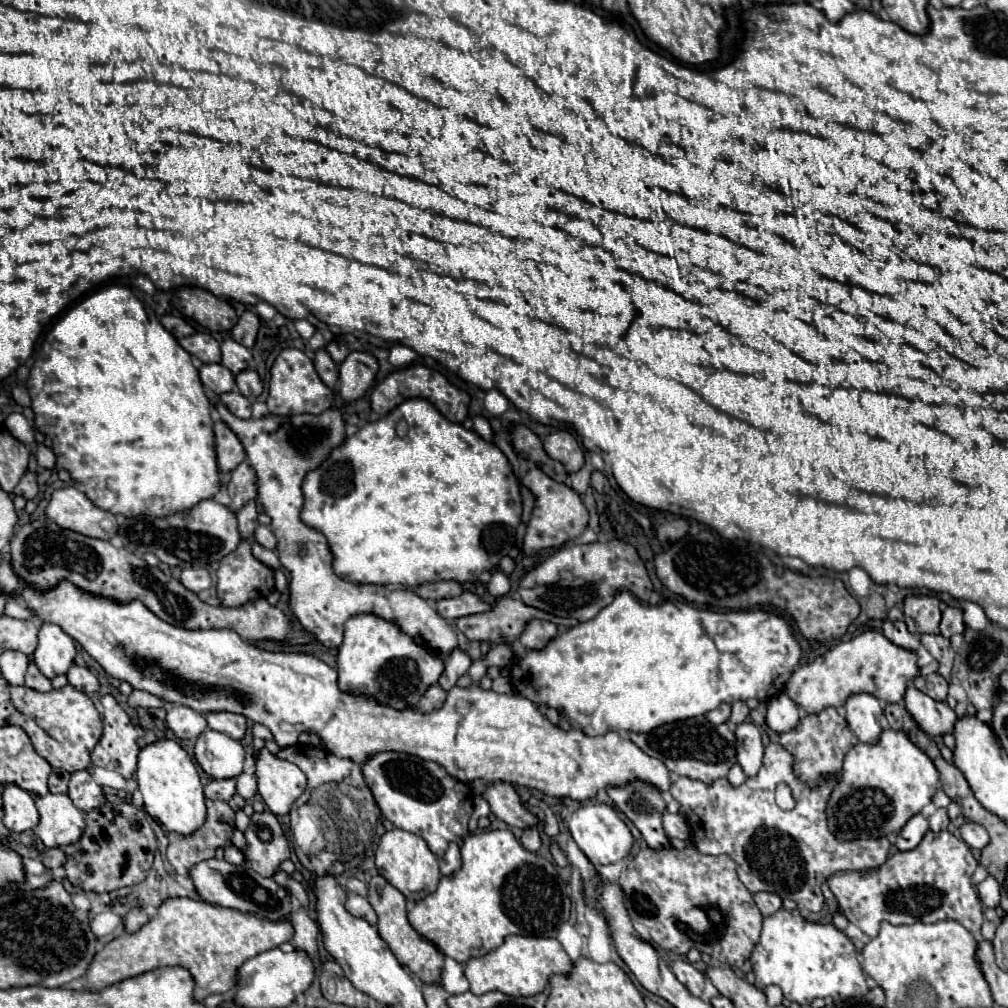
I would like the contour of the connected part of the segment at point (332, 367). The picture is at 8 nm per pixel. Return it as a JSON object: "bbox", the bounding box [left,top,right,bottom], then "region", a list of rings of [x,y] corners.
{"bbox":[314,350,338,388],"region":[[[318,350],[316,352],[316,358],[314,358],[314,366],[316,366],[316,372],[318,376],[322,378],[322,382],[330,388],[334,388],[336,380],[338,380],[338,364],[332,362],[330,354],[326,350]]]}

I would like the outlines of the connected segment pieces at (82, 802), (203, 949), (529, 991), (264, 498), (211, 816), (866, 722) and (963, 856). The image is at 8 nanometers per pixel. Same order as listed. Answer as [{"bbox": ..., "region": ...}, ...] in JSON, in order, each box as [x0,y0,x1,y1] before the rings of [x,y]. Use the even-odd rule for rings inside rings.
[{"bbox":[68,770,106,812],"region":[[[88,770],[72,772],[70,782],[68,782],[68,796],[84,812],[88,812],[88,810],[100,806],[102,802],[106,802],[102,786],[92,778],[92,774]]]},{"bbox":[88,898,294,1002],"region":[[[168,898],[158,914],[138,932],[124,932],[100,950],[88,968],[88,990],[102,990],[124,978],[144,974],[160,966],[184,966],[196,980],[194,998],[202,1002],[210,994],[224,994],[236,988],[236,970],[252,956],[276,948],[294,936],[288,920],[268,922],[256,914],[242,914],[232,908],[208,904],[204,900]]]},{"bbox":[466,936,572,996],"region":[[[508,936],[504,944],[482,958],[470,958],[466,962],[466,978],[470,982],[472,994],[486,994],[492,990],[510,996],[534,996],[546,990],[550,976],[556,972],[568,972],[572,966],[568,954],[554,938],[534,938],[534,936]]]},{"bbox":[216,404,458,656],"region":[[[224,404],[216,406],[222,420],[236,432],[236,436],[240,438],[240,442],[246,448],[248,454],[248,462],[250,466],[256,470],[258,474],[258,502],[264,506],[264,512],[272,518],[272,532],[278,538],[278,556],[282,566],[290,572],[290,608],[294,610],[298,622],[316,636],[318,642],[322,642],[326,648],[338,648],[342,642],[342,628],[344,622],[360,612],[370,612],[376,616],[382,616],[386,620],[396,622],[406,634],[414,636],[416,642],[426,644],[428,648],[436,650],[442,656],[448,656],[448,652],[452,652],[452,648],[458,646],[456,634],[452,632],[452,628],[448,626],[448,622],[444,618],[438,616],[438,612],[434,610],[432,602],[420,598],[412,588],[400,588],[400,590],[388,590],[386,586],[374,586],[374,584],[352,584],[340,576],[334,574],[332,570],[332,550],[328,546],[326,536],[316,530],[306,526],[300,520],[300,510],[304,506],[304,496],[302,496],[302,482],[306,478],[308,472],[316,470],[320,466],[320,462],[324,462],[328,458],[328,454],[336,448],[340,448],[346,440],[346,422],[344,416],[338,408],[328,408],[322,414],[292,414],[292,416],[276,416],[276,414],[264,414],[260,418],[236,418]],[[306,548],[306,556],[298,556],[298,550]]]},{"bbox":[166,800,234,876],"region":[[[206,800],[208,816],[206,822],[194,830],[190,836],[170,834],[170,844],[166,858],[176,868],[176,872],[188,876],[188,870],[208,858],[214,858],[218,846],[226,846],[234,832],[234,810],[228,802]]]},{"bbox":[846,694,882,742],"region":[[[852,694],[848,696],[846,704],[846,722],[850,730],[858,736],[860,742],[878,742],[878,736],[882,732],[880,716],[882,716],[882,704],[872,694]]]},{"bbox":[828,830,984,938],"region":[[[942,830],[938,832],[938,842],[936,834],[928,832],[914,850],[896,852],[876,868],[836,872],[828,878],[828,886],[848,922],[858,926],[870,938],[878,934],[880,922],[884,920],[890,924],[930,924],[948,918],[960,922],[970,934],[980,938],[984,908],[980,896],[972,888],[976,866],[978,862],[970,846],[948,830]]]}]

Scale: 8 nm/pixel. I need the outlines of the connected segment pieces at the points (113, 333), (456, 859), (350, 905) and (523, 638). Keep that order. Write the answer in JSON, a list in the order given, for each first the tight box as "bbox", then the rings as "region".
[{"bbox":[28,286,220,518],"region":[[[108,286],[100,292],[94,292],[80,304],[76,304],[44,338],[42,348],[34,360],[28,378],[28,392],[32,398],[34,410],[34,426],[38,432],[44,432],[52,440],[52,450],[56,454],[56,468],[64,468],[70,476],[84,486],[84,494],[102,510],[122,516],[152,516],[166,518],[168,514],[192,510],[200,500],[214,498],[220,492],[220,468],[216,466],[216,446],[212,438],[212,416],[210,402],[204,394],[204,386],[200,382],[198,370],[192,366],[192,356],[178,344],[178,340],[164,330],[160,320],[152,310],[146,310],[144,304],[132,296],[130,288],[124,286]]]},{"bbox":[440,842,462,876],"region":[[[452,842],[446,850],[446,854],[440,858],[440,872],[444,876],[450,876],[452,872],[456,872],[460,868],[460,864],[462,864],[460,862],[460,848],[456,842]]]},{"bbox":[346,892,376,926],"region":[[[348,892],[346,908],[348,908],[348,912],[350,912],[350,914],[360,916],[360,918],[368,920],[372,926],[376,926],[376,912],[372,910],[372,906],[370,906],[370,902],[368,902],[366,898],[362,898],[362,896],[358,896],[358,894]]]},{"bbox":[520,620,558,650],"region":[[[532,620],[528,622],[528,626],[524,628],[524,634],[520,634],[520,642],[530,648],[530,650],[538,650],[544,648],[548,644],[548,640],[552,640],[556,636],[558,628],[552,622],[546,620]]]}]

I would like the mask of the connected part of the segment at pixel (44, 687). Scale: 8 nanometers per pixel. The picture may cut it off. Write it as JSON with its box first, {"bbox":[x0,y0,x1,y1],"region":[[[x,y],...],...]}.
{"bbox":[26,664,52,692],"region":[[[30,664],[30,666],[28,666],[26,686],[28,686],[28,688],[34,688],[34,690],[38,690],[38,692],[48,692],[48,690],[52,690],[50,680],[44,678],[44,674],[40,674],[40,670],[38,670],[36,664]]]}

